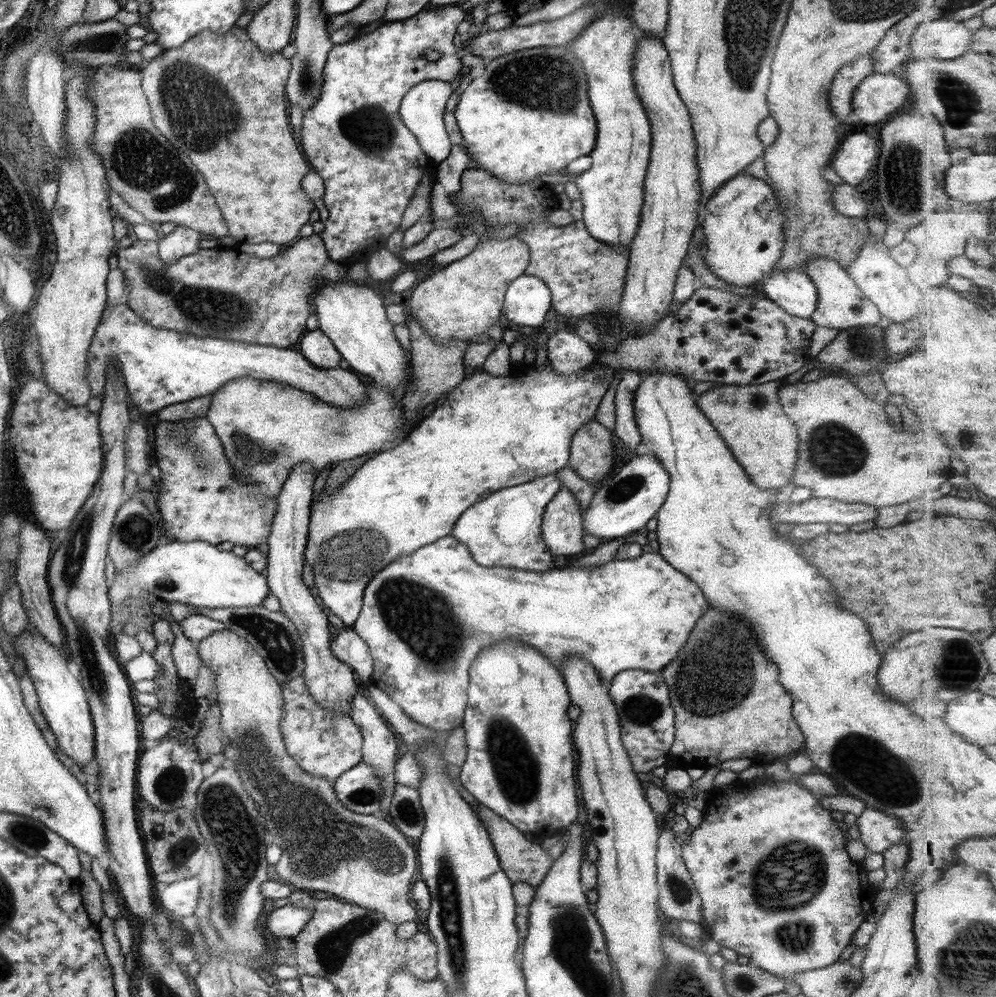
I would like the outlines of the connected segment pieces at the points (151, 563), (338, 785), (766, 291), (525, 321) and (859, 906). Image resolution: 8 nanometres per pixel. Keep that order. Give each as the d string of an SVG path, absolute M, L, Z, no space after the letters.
M161 541L152 552L121 573L116 575L116 583L109 589L110 596L114 594L120 602L136 588L155 594L166 602L181 602L198 608L260 606L270 594L267 579L252 569L244 558L235 556L232 550L222 551L204 541Z
M362 761L341 774L333 784L342 806L358 814L378 815L383 788L375 770Z
M800 269L778 271L758 288L764 296L792 316L810 319L816 310L816 285Z
M524 274L514 279L510 283L505 294L505 301L503 304L503 318L505 322L512 321L518 326L540 326L546 320L546 314L551 308L551 290L546 286L546 283L538 277L533 277Z
M772 778L759 779L755 787L743 782L736 782L736 789L730 789L725 794L710 792L709 803L706 806L705 819L699 828L690 831L686 841L681 842L683 861L691 874L694 886L698 891L701 904L702 920L699 929L708 932L708 935L718 942L720 947L732 948L740 956L747 956L750 964L776 975L783 980L790 980L797 972L816 970L830 966L840 960L843 950L851 944L854 932L869 915L872 901L877 894L877 889L868 882L867 871L861 864L853 861L846 850L848 835L840 818L824 809L818 802L818 797L799 783L790 781L776 781Z

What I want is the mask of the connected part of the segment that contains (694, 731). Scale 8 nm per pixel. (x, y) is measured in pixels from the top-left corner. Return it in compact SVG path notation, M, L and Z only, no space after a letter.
M708 610L706 616L698 622L698 626L694 628L694 632L690 634L690 640L686 644L686 648L678 654L678 658L674 662L670 662L670 666L664 668L664 672L660 672L661 678L664 678L666 686L668 686L670 694L671 707L675 712L675 741L671 746L669 756L672 760L676 760L678 765L686 769L689 766L698 766L698 768L708 768L720 765L726 760L734 760L734 758L750 758L754 765L768 765L776 760L785 760L788 754L800 750L805 745L805 736L801 733L798 723L794 720L792 710L792 697L786 693L786 689L778 683L778 667L770 662L764 654L758 654L760 648L756 644L756 640L752 638L752 632L736 622L734 618L730 618L728 614L722 614L718 610Z

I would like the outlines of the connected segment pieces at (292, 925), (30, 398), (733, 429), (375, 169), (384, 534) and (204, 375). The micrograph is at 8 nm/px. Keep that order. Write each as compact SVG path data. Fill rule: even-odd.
M285 905L275 908L274 911L268 913L264 919L266 932L270 932L272 936L277 938L294 938L308 922L311 917L310 905L306 907L296 907L296 905Z
M29 379L14 399L10 414L10 452L31 516L44 530L64 530L86 502L103 467L98 413L72 406L44 380Z
M779 381L757 385L721 385L696 397L699 409L725 440L751 481L761 489L788 486L798 458L797 426L780 404L780 386Z
M459 4L429 5L412 18L384 23L372 33L337 44L328 52L320 98L303 114L302 130L299 132L312 170L324 181L325 191L320 204L324 211L324 229L319 235L330 260L344 264L367 261L375 252L385 248L390 234L399 230L403 213L424 172L436 170L414 134L401 121L399 108L404 96L416 84L426 80L450 83L462 76L463 62L458 58L452 40L458 24L465 19L465 11ZM432 49L441 54L436 62L423 57L423 50Z
M548 365L538 374L532 372L530 376L520 376L518 378L495 377L486 371L476 369L475 373L464 379L448 396L443 404L436 407L435 411L428 417L418 423L418 426L409 432L398 446L392 450L382 451L382 454L374 456L372 460L364 462L364 466L359 466L340 486L337 491L327 493L320 491L316 500L311 502L311 513L309 522L309 533L304 551L304 563L310 565L314 570L315 587L318 589L318 596L323 600L324 606L330 610L330 614L336 615L344 625L352 628L361 614L363 606L363 595L366 586L376 574L394 562L400 556L408 556L422 546L430 545L445 536L451 534L453 525L460 518L460 515L472 506L478 499L482 498L484 492L492 490L502 490L506 487L516 486L530 482L540 476L555 474L561 468L568 466L571 440L575 430L582 426L582 423L588 422L594 418L598 404L608 390L608 385L612 382L615 371L603 365L595 365L591 368L583 368L580 372L575 372L570 376L556 374L553 368Z
M127 304L108 305L99 318L94 336L91 338L87 352L86 380L93 396L104 397L107 381L106 370L109 362L115 362L120 370L123 384L127 388L127 396L132 398L139 413L158 412L171 404L194 400L224 386L226 382L233 381L241 376L251 376L258 380L279 382L294 387L302 392L313 394L322 402L336 408L354 408L364 404L369 393L368 386L364 385L355 372L342 369L338 366L330 370L316 368L308 362L304 355L291 349L278 349L274 346L261 346L259 344L233 341L223 338L201 337L195 334L181 333L175 330L159 329L141 319Z

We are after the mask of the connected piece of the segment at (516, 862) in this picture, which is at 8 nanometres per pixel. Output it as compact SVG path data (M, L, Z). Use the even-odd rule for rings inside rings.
M479 803L478 806L471 805L475 813L479 816L482 826L486 828L486 832L490 835L496 854L498 855L502 870L508 875L508 878L514 882L525 882L536 888L540 886L543 878L548 874L550 867L553 865L553 858L543 849L540 844L528 841L518 828L510 825L506 819L496 814L493 810Z

